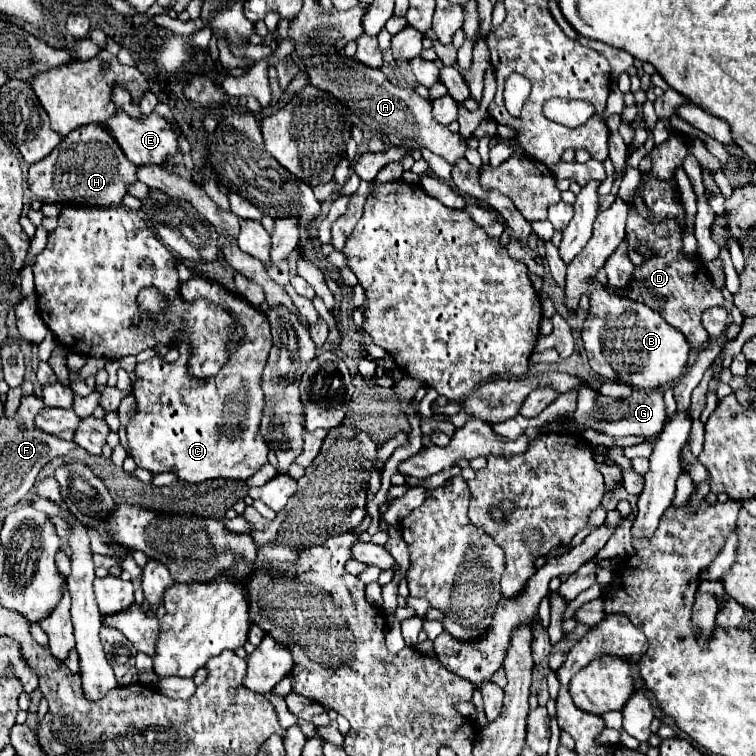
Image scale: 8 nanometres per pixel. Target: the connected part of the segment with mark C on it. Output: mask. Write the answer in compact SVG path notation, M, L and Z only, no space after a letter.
M190 277L184 281L180 295L186 303L192 303L192 299L208 299L210 303L226 307L244 329L244 337L238 343L232 343L228 363L224 363L212 379L196 379L194 375L188 375L192 345L190 339L186 339L184 329L176 331L176 343L180 349L178 361L166 363L160 357L152 357L136 365L134 373L138 379L132 393L138 401L138 413L126 425L130 455L142 469L152 473L172 471L188 483L218 477L246 481L268 461L266 455L270 451L258 435L264 407L260 377L272 347L270 325L262 311L206 277Z

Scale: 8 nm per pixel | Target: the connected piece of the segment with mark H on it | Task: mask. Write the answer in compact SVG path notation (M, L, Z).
M84 125L68 133L48 155L48 159L30 165L28 185L30 191L56 205L96 205L96 207L116 207L128 193L128 185L136 183L138 165L128 161L116 139L104 125Z

